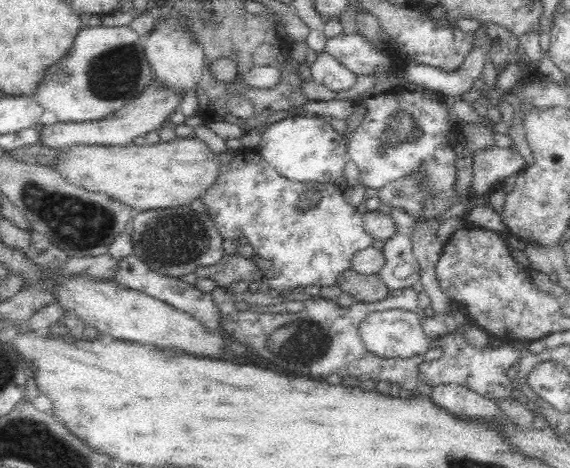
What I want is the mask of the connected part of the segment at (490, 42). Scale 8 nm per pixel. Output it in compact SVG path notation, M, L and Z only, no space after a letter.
M480 24L480 28L474 32L472 50L466 54L464 64L456 72L446 74L438 68L410 62L408 66L402 66L402 78L412 84L424 86L426 90L436 90L444 96L462 96L482 74L482 68L488 62L488 54L494 44L496 40L490 38L484 24Z

